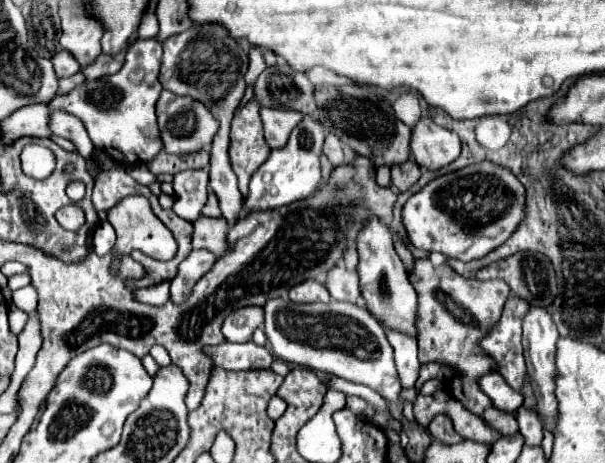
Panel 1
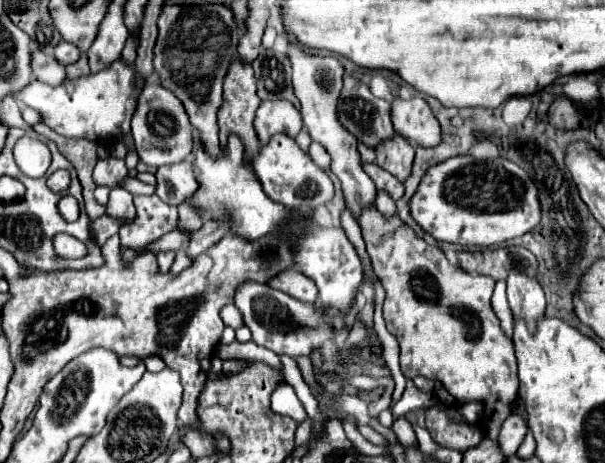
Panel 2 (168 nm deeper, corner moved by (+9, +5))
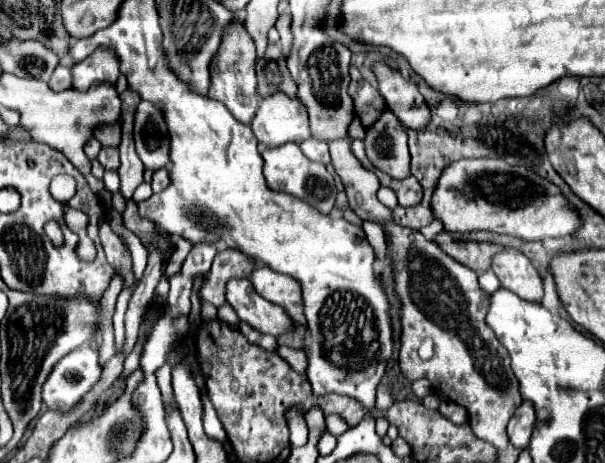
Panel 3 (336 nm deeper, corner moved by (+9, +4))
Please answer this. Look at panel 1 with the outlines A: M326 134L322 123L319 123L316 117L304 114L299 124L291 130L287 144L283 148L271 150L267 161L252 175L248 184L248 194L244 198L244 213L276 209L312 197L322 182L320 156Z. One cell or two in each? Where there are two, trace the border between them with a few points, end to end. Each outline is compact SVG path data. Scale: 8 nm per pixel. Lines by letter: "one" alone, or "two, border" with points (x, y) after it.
A: one

